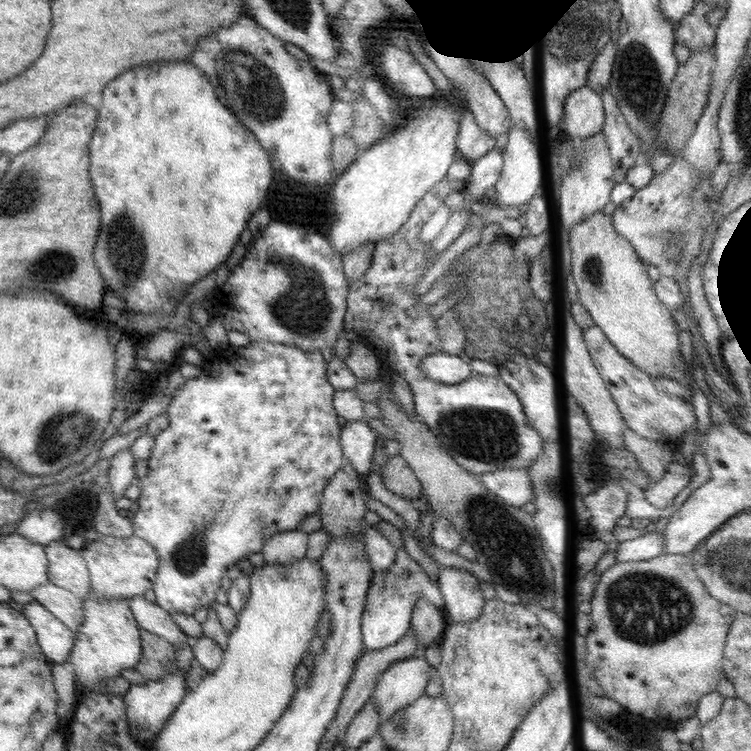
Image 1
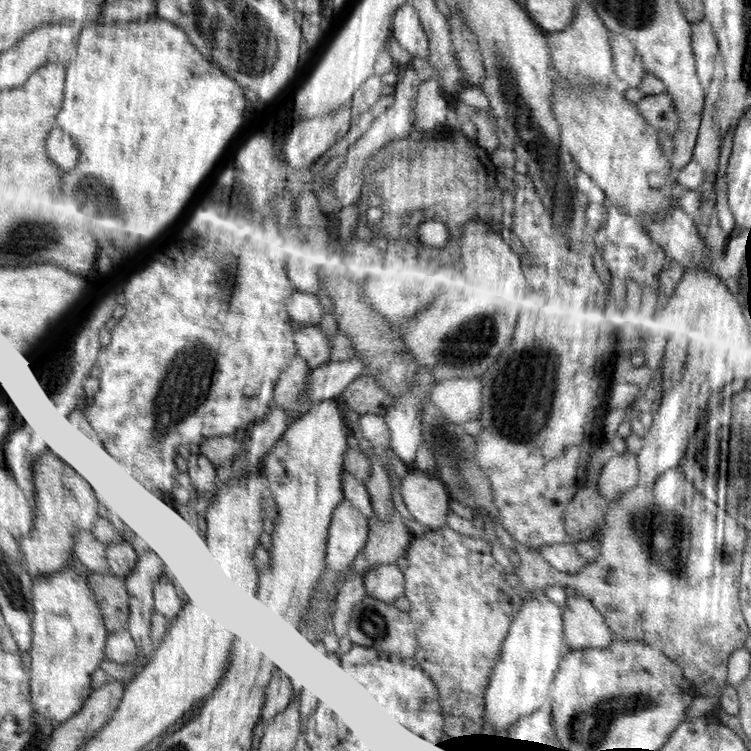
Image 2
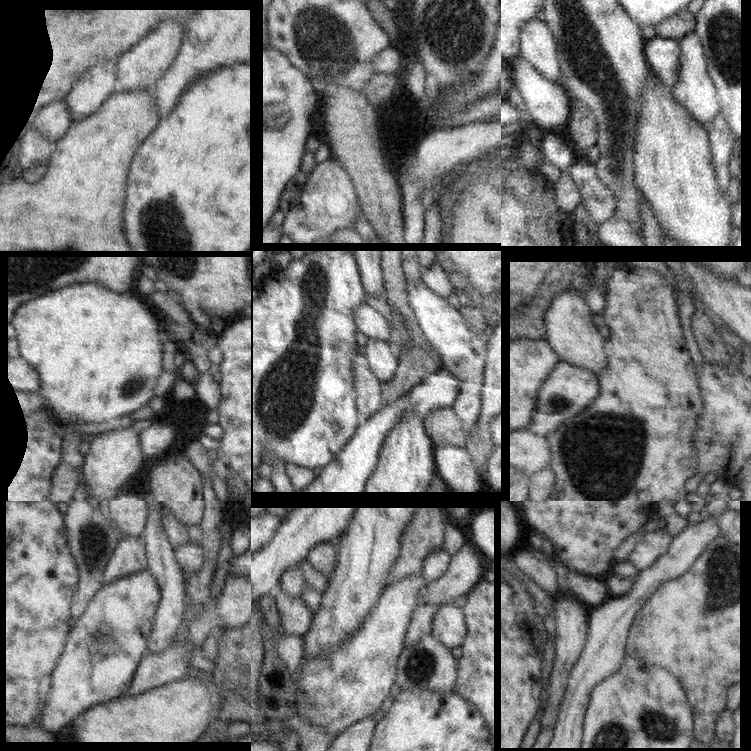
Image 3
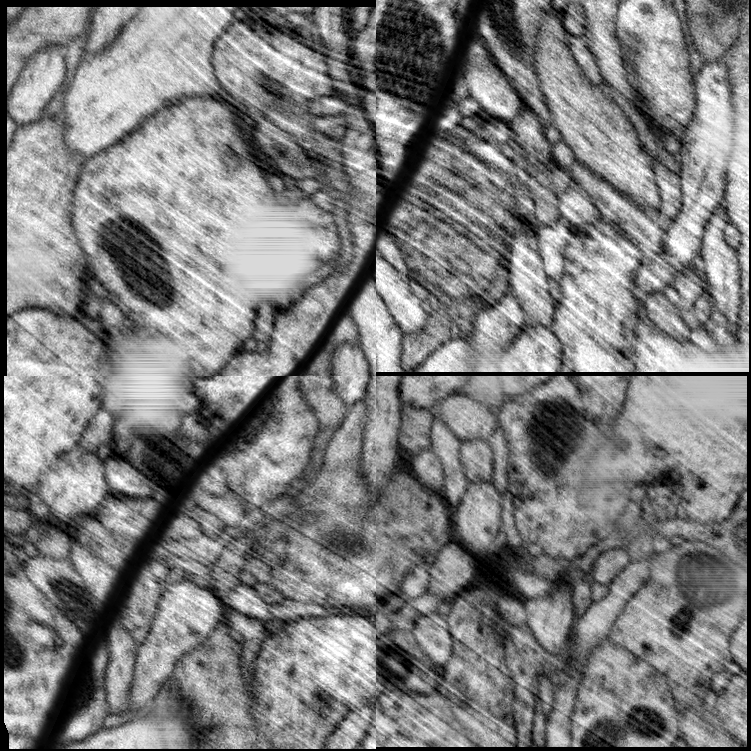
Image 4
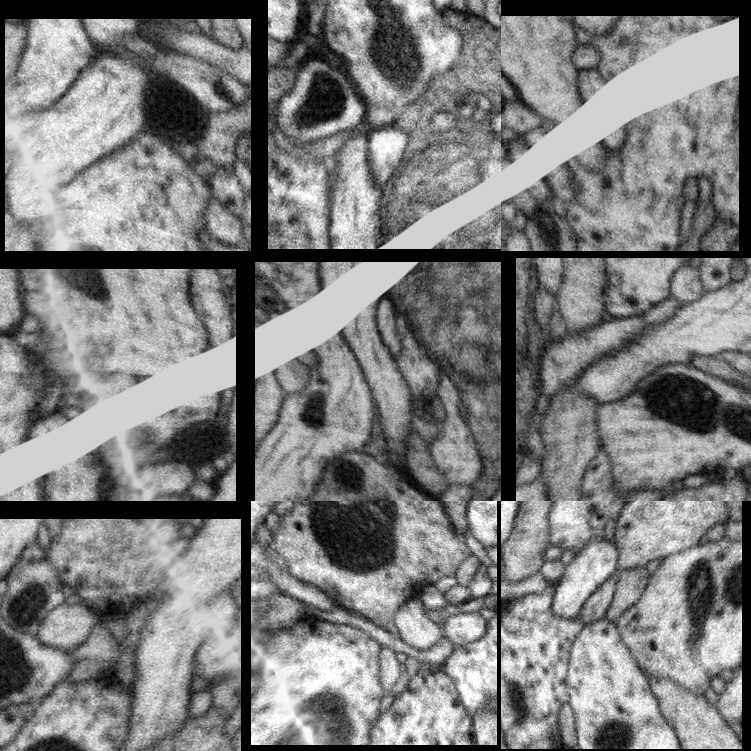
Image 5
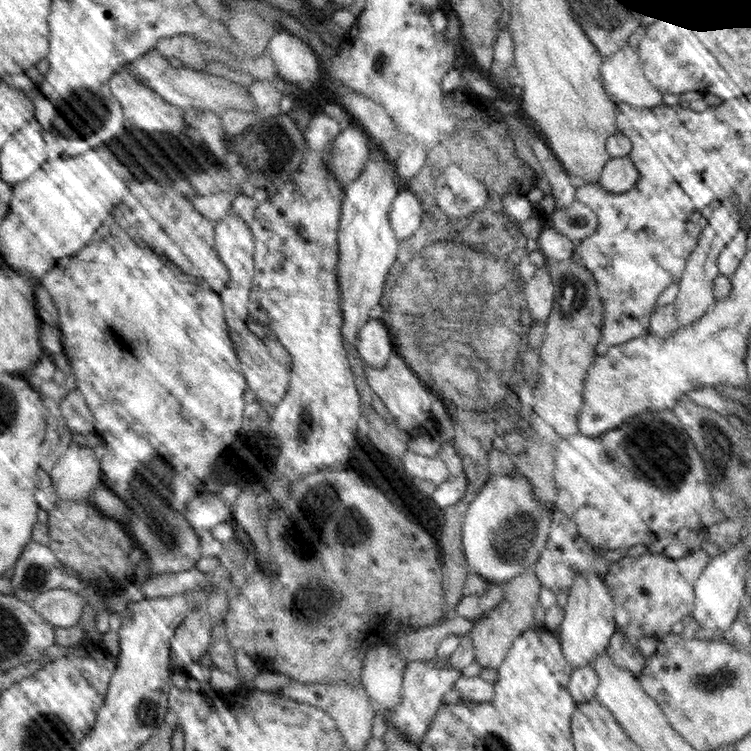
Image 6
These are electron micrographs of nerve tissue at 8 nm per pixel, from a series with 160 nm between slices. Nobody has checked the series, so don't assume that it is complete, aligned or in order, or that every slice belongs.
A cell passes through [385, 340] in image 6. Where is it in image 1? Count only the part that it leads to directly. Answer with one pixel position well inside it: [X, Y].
[448, 368]

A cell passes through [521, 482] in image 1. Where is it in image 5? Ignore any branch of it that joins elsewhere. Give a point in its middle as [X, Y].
[456, 456]

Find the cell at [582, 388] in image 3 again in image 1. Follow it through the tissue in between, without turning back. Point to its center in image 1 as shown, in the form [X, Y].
[481, 423]

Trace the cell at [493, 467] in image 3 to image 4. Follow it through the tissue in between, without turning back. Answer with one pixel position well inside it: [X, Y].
[477, 459]

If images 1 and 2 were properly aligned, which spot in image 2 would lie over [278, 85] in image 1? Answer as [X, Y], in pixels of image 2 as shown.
[267, 35]

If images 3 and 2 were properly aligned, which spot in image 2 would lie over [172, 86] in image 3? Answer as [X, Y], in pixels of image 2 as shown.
[71, 66]

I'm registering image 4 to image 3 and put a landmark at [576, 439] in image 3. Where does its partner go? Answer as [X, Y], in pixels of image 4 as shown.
[529, 419]

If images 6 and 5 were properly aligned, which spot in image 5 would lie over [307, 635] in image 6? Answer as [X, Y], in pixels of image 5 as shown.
[337, 566]

